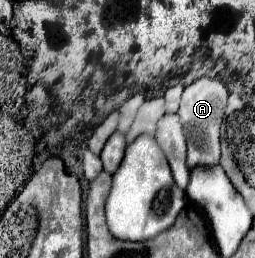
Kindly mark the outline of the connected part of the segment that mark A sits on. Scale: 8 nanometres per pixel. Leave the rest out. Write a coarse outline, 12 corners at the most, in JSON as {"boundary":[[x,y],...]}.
{"boundary":[[219,79],[185,87],[189,169],[219,165],[229,93]]}

